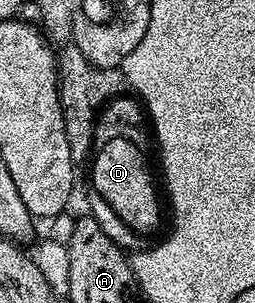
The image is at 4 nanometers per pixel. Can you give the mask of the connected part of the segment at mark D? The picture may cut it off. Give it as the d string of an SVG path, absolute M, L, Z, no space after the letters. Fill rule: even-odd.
M111 140L97 146L91 158L91 186L113 209L113 214L125 226L133 230L153 230L161 222L161 202L157 199L157 186L148 170L146 151L131 140Z

